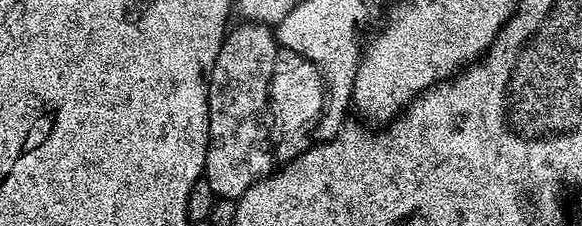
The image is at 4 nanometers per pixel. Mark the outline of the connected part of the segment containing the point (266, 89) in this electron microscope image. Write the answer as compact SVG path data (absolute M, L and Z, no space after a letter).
M244 23L239 29L231 28L222 40L220 55L210 76L208 95L208 115L210 116L210 138L206 152L206 171L204 178L214 192L215 198L243 197L257 181L261 181L275 168L276 157L271 145L271 100L270 81L273 78L273 64L276 63L280 48L276 33L266 23Z

